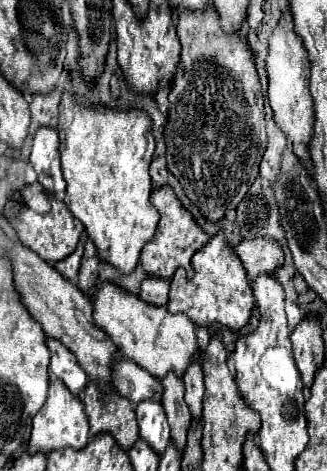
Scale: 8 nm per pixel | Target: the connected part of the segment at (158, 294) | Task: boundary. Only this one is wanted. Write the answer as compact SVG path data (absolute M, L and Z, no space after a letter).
M148 276L142 282L142 286L140 286L138 298L142 298L148 304L154 304L154 306L166 306L166 302L168 302L168 288L170 288L170 280L166 282L164 278Z

